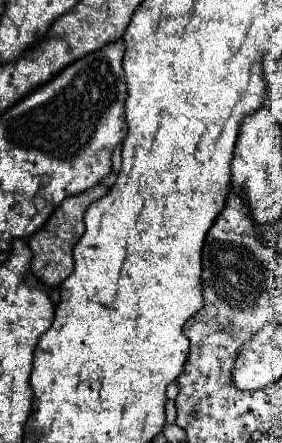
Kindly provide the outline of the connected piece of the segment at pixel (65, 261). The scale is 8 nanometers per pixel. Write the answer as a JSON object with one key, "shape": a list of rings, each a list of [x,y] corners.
{"shape":[[[95,186],[95,188],[89,188],[87,192],[81,192],[77,196],[69,196],[67,200],[61,202],[61,206],[53,212],[53,216],[47,220],[47,224],[35,232],[31,238],[29,238],[29,248],[33,252],[33,260],[31,260],[31,274],[45,286],[49,288],[55,288],[57,284],[61,284],[71,272],[73,272],[73,246],[79,242],[79,238],[83,236],[85,232],[85,222],[83,222],[83,216],[85,216],[85,210],[89,208],[89,204],[93,204],[95,200],[99,200],[101,196],[105,196],[109,192],[107,186]]]}

